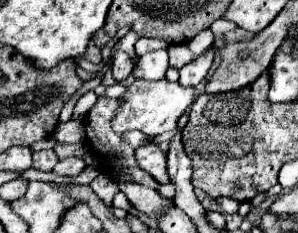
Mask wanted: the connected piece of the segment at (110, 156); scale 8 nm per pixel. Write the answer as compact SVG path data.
M98 97L96 99L94 107L88 111L86 121L84 121L84 127L88 127L86 129L86 133L88 133L88 145L86 147L88 147L88 151L100 155L104 163L116 163L118 173L122 177L126 177L126 181L132 181L132 183L138 183L138 185L146 185L146 187L152 187L152 189L160 189L160 183L156 179L152 179L136 163L136 149L142 147L142 145L148 145L152 141L152 138L138 130L126 132L122 137L118 137L116 133L112 133L110 121L116 117L116 113L120 111L120 107L122 107L120 99L108 99L108 97Z

